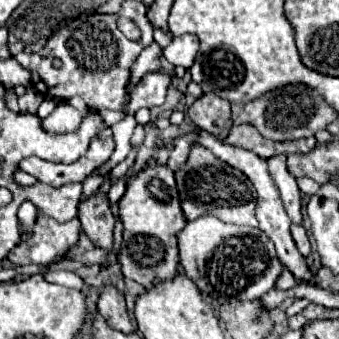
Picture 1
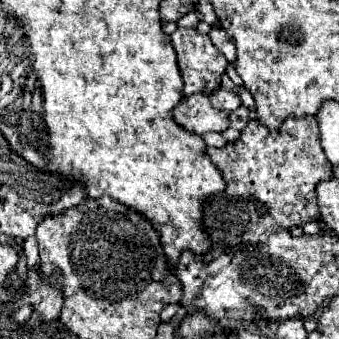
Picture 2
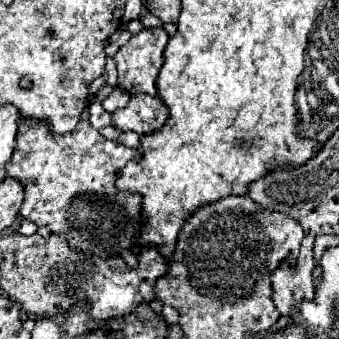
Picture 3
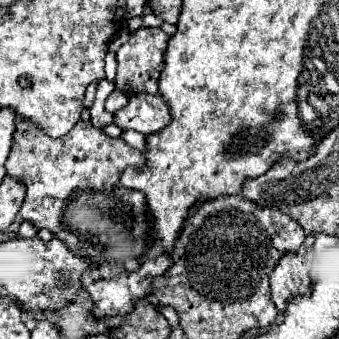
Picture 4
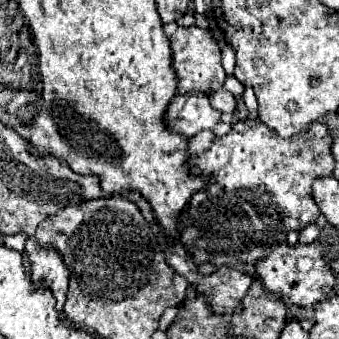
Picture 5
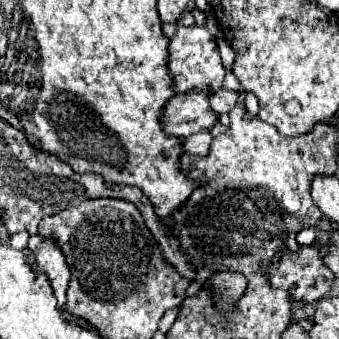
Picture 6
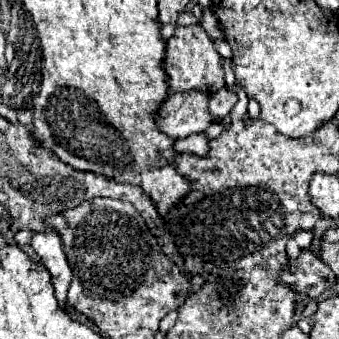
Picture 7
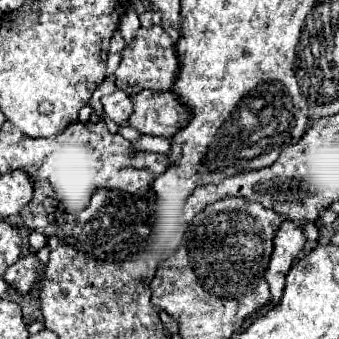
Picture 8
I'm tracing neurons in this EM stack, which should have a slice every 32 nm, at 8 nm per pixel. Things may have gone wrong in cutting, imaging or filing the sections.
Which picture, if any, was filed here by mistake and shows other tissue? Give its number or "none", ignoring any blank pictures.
1

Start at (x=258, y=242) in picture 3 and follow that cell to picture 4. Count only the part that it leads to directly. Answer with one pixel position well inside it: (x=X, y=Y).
(x=218, y=283)

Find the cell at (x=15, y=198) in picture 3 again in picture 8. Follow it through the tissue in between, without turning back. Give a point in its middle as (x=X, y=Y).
(x=14, y=189)

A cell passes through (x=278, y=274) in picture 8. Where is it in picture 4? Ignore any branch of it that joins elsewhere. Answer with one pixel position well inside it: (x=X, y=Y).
(x=291, y=276)

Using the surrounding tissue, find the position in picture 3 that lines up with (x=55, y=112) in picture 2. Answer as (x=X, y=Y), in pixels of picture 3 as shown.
(x=283, y=112)

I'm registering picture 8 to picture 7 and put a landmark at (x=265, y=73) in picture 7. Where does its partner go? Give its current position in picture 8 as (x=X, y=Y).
(x=73, y=73)

